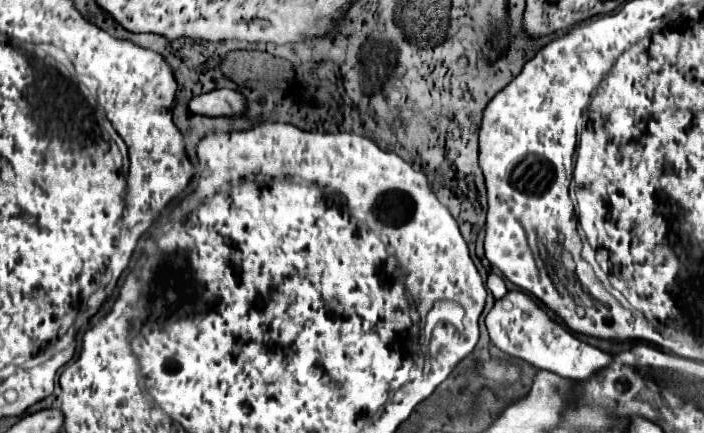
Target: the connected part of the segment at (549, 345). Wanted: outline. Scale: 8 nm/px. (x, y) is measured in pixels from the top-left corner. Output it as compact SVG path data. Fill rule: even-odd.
M511 290L503 298L495 300L495 306L485 318L491 342L513 358L531 362L535 368L559 374L571 380L587 380L599 370L611 364L611 356L587 342L575 338L563 324L553 320L545 308L541 308L529 294Z

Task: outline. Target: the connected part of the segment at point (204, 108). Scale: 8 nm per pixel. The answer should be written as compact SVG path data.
M213 90L201 96L195 96L189 102L193 114L203 116L245 116L247 98L237 90Z

